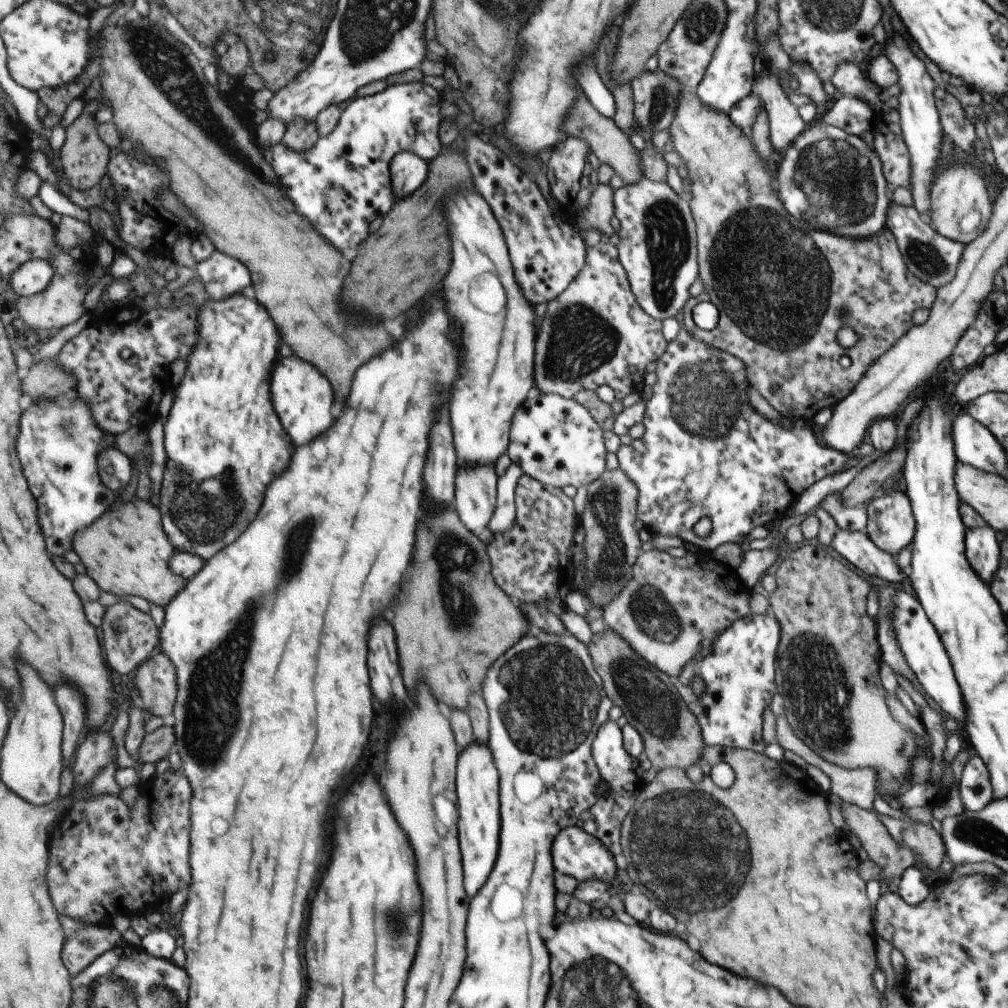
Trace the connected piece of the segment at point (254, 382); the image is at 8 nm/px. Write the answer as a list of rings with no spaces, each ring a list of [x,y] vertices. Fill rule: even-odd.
[[[241,294],[233,295],[222,301],[209,299],[207,304],[201,307],[198,331],[199,340],[196,349],[188,358],[187,376],[184,375],[179,384],[179,388],[175,394],[175,401],[173,402],[166,425],[164,426],[168,461],[161,491],[161,500],[157,502],[157,505],[162,512],[162,521],[167,536],[171,536],[171,542],[173,542],[174,547],[181,552],[193,553],[194,555],[200,556],[207,562],[209,559],[213,559],[213,556],[217,552],[221,552],[223,548],[227,548],[229,544],[233,544],[249,528],[249,524],[257,518],[269,484],[289,468],[289,464],[293,460],[293,454],[295,454],[295,444],[293,444],[291,436],[285,432],[285,428],[281,426],[281,420],[279,420],[279,416],[277,416],[277,412],[273,408],[273,402],[271,402],[271,390],[269,390],[269,386],[271,386],[271,378],[274,374],[273,366],[280,359],[277,350],[279,350],[279,344],[281,344],[281,334],[279,334],[279,330],[277,330],[277,326],[273,322],[273,318],[269,316],[269,312],[259,302],[249,300],[249,298],[245,298]],[[217,482],[219,482],[219,486],[215,486],[215,494],[225,490],[225,496],[209,496],[209,492],[201,490],[201,486],[205,486],[205,484],[217,484]]]

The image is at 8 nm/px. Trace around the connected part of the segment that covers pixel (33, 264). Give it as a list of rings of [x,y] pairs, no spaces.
[[[33,259],[23,263],[10,276],[9,283],[19,297],[30,297],[53,286],[55,271],[49,260]]]

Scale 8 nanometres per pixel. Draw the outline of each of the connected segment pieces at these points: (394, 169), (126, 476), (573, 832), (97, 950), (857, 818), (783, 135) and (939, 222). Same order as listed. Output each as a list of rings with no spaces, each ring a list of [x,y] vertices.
[[[403,151],[394,156],[389,171],[394,196],[397,197],[396,200],[399,200],[408,197],[423,184],[428,173],[428,162]]]
[[[115,446],[106,448],[98,456],[100,476],[103,482],[115,492],[123,490],[131,482],[134,465],[131,456],[117,450]]]
[[[576,825],[558,832],[554,843],[551,844],[550,853],[555,862],[555,870],[561,874],[567,874],[567,876],[573,876],[578,883],[586,880],[600,880],[611,884],[615,878],[615,871],[618,869],[610,849],[598,837],[585,834],[585,831]]]
[[[89,925],[67,934],[63,960],[71,974],[77,976],[90,964],[93,964],[102,954],[113,951],[119,945],[123,946],[123,934],[114,927]]]
[[[842,803],[841,811],[851,834],[854,834],[871,859],[879,868],[886,884],[912,865],[910,848],[898,845],[887,832],[875,811]]]
[[[759,64],[762,72],[752,84],[752,92],[762,102],[765,109],[769,140],[778,153],[807,126],[797,113],[797,108],[787,99],[786,93],[779,85],[778,77],[765,65]]]
[[[947,164],[937,172],[929,188],[930,208],[927,223],[942,237],[960,242],[963,246],[982,234],[989,226],[991,200],[985,180],[973,166],[967,164]]]

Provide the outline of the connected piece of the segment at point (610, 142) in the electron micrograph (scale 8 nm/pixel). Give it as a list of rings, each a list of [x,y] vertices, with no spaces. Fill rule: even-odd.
[[[579,90],[579,100],[575,100],[575,108],[571,110],[571,120],[567,120],[565,134],[585,140],[589,144],[590,151],[595,154],[599,162],[610,166],[615,174],[620,176],[623,184],[628,185],[641,178],[637,150],[630,145],[626,134],[614,123],[613,119],[597,114],[595,108],[589,106],[589,102],[581,90]]]

